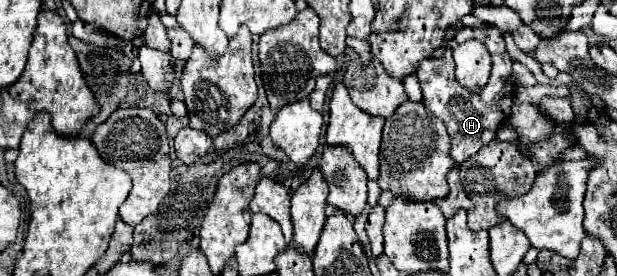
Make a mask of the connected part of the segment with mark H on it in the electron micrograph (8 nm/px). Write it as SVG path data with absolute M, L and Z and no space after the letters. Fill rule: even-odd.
M487 24L487 26L479 26L479 28L459 28L455 32L455 36L447 42L445 46L445 54L441 58L427 58L419 64L417 70L417 78L423 90L423 102L425 106L445 122L447 132L451 136L451 156L457 164L465 162L467 158L471 158L477 150L481 150L481 146L487 146L493 138L497 128L511 116L511 104L513 104L513 88L517 88L513 84L513 60L507 54L505 48L505 40L503 34L497 26ZM477 38L479 42L483 42L491 54L491 76L489 82L485 84L485 88L481 88L477 94L469 94L469 90L461 88L457 78L455 78L455 70L453 70L453 48L465 40L473 40Z

